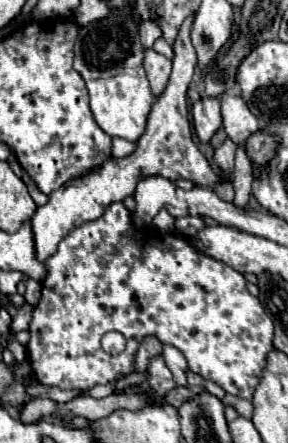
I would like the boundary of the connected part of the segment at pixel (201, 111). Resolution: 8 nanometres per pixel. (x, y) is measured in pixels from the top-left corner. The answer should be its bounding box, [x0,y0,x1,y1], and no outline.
[192,97,222,143]

